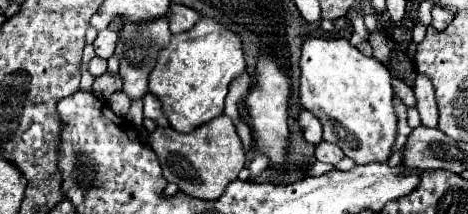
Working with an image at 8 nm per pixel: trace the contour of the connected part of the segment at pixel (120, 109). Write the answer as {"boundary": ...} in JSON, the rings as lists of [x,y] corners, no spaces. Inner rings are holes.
{"boundary":[[[113,92],[111,98],[107,100],[107,104],[111,106],[111,110],[117,114],[117,116],[125,116],[127,110],[129,110],[129,104],[131,100],[123,94],[123,92]]]}

